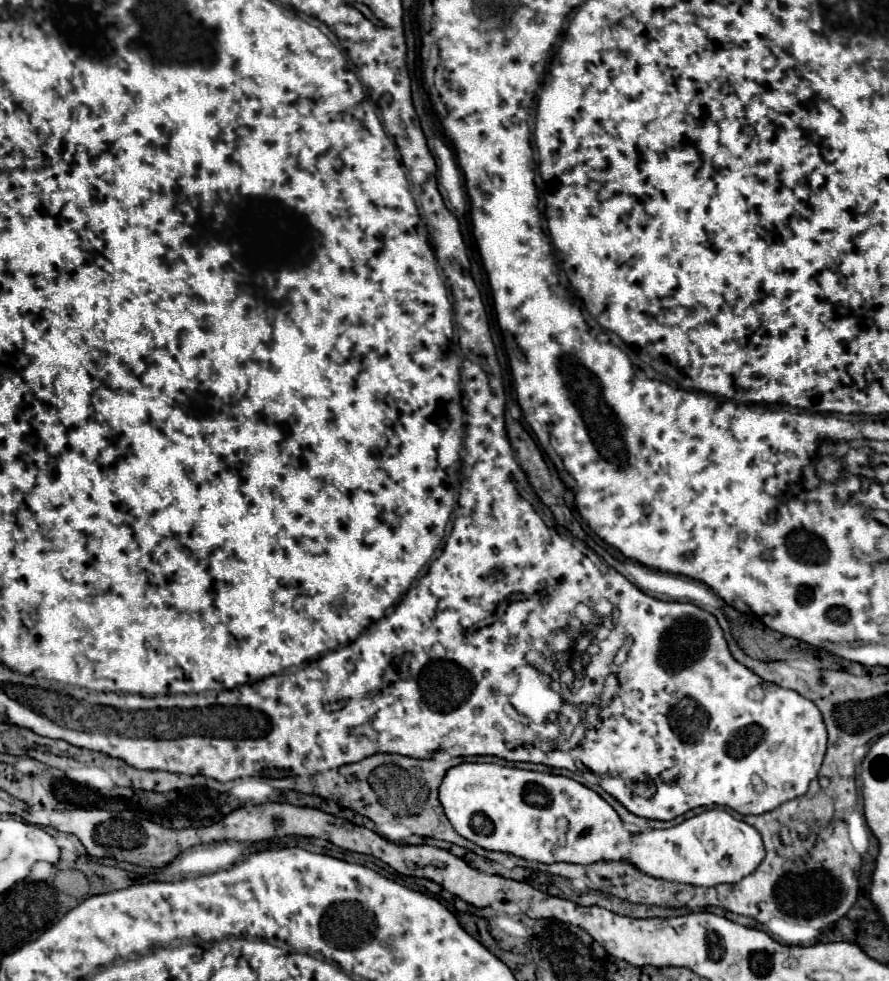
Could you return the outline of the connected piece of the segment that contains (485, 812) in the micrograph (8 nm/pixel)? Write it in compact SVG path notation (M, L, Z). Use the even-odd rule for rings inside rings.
M464 762L462 766L454 766L446 772L446 778L442 780L440 786L440 802L444 806L446 818L450 820L450 824L454 826L454 830L464 836L466 840L482 846L484 850L496 850L496 852L508 852L526 860L534 860L534 862L542 862L542 864L554 864L554 862L572 862L572 864L594 864L594 862L626 862L626 864L634 864L640 872L654 876L654 878L662 878L662 880L670 880L670 882L684 882L684 884L692 884L692 886L716 886L722 882L734 884L740 882L744 876L752 874L758 864L764 860L764 846L762 846L762 838L758 834L758 830L742 820L736 820L732 814L728 814L726 810L706 810L698 816L692 816L688 820L684 820L682 824L676 824L672 828L664 828L664 830L644 830L644 832L628 832L624 828L624 822L620 820L620 816L616 814L616 810L604 800L600 798L594 790L586 788L584 784L566 778L566 776L556 776L556 774L546 774L546 772L532 772L532 770L520 770L520 768L510 768L510 766L500 766L500 764L470 764Z

